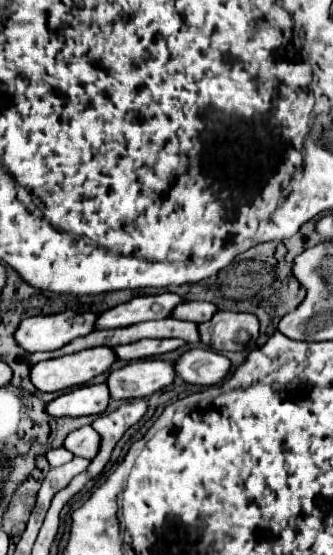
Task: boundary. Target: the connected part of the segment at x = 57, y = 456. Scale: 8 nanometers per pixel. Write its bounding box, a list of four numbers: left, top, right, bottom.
[45,447,73,467]

